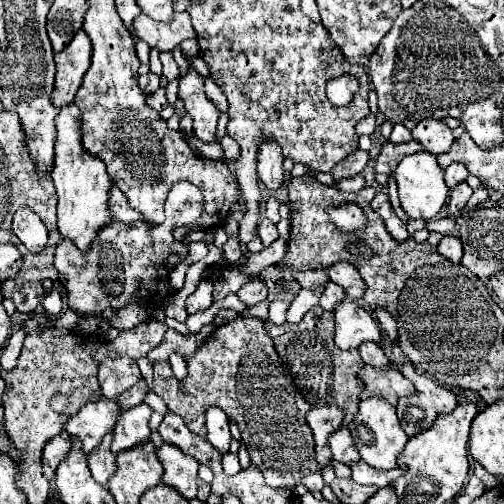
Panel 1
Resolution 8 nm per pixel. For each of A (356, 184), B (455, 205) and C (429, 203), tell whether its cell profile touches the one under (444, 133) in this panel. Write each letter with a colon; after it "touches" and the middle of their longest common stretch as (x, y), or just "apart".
A: apart
B: apart
C: touches (430, 152)

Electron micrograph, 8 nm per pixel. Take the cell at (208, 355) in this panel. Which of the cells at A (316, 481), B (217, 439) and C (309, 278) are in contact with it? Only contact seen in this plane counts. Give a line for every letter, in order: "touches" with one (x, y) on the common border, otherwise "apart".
A: touches (308, 472)
B: touches (205, 416)
C: apart

